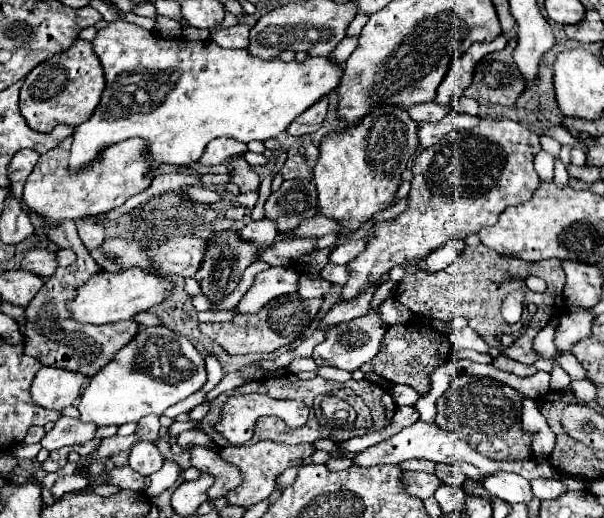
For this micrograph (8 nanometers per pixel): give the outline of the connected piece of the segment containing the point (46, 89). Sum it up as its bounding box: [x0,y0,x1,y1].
[19,39,103,133]

